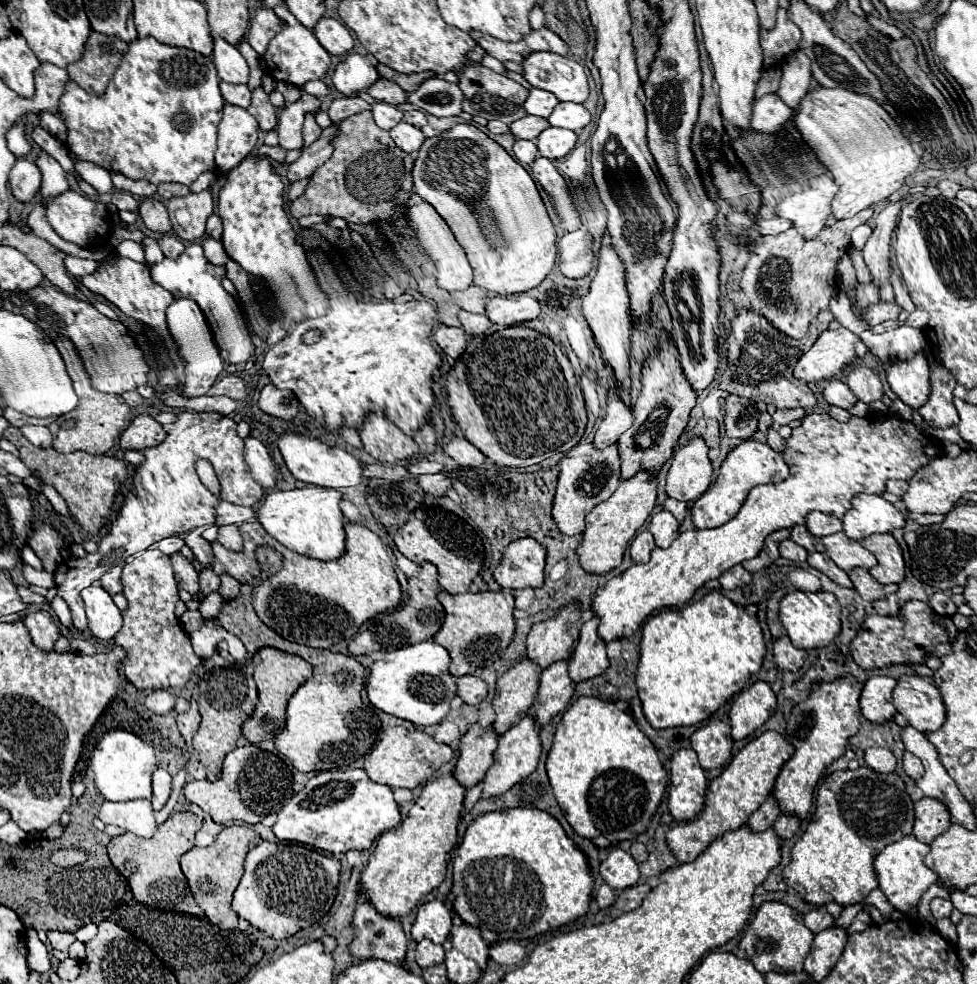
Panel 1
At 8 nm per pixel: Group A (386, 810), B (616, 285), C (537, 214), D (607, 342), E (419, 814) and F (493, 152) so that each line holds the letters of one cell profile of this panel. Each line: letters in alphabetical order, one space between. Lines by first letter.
A
B D
C F
E

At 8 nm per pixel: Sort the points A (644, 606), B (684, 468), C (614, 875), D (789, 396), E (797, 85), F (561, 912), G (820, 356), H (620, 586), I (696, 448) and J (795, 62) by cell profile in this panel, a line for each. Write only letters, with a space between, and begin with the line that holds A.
A H
B I
C
D
E J
F
G

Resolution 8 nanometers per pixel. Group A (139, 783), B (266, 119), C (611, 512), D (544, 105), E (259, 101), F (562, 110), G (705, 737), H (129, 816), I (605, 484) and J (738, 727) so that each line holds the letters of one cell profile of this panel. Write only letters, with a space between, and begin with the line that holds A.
A
B E
C
D
F
G
H
I
J

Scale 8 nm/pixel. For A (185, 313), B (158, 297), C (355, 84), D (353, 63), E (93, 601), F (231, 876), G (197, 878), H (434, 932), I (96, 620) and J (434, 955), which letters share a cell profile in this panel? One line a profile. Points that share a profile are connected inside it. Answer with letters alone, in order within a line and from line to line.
A
B
C D
E I
F G
H
J

